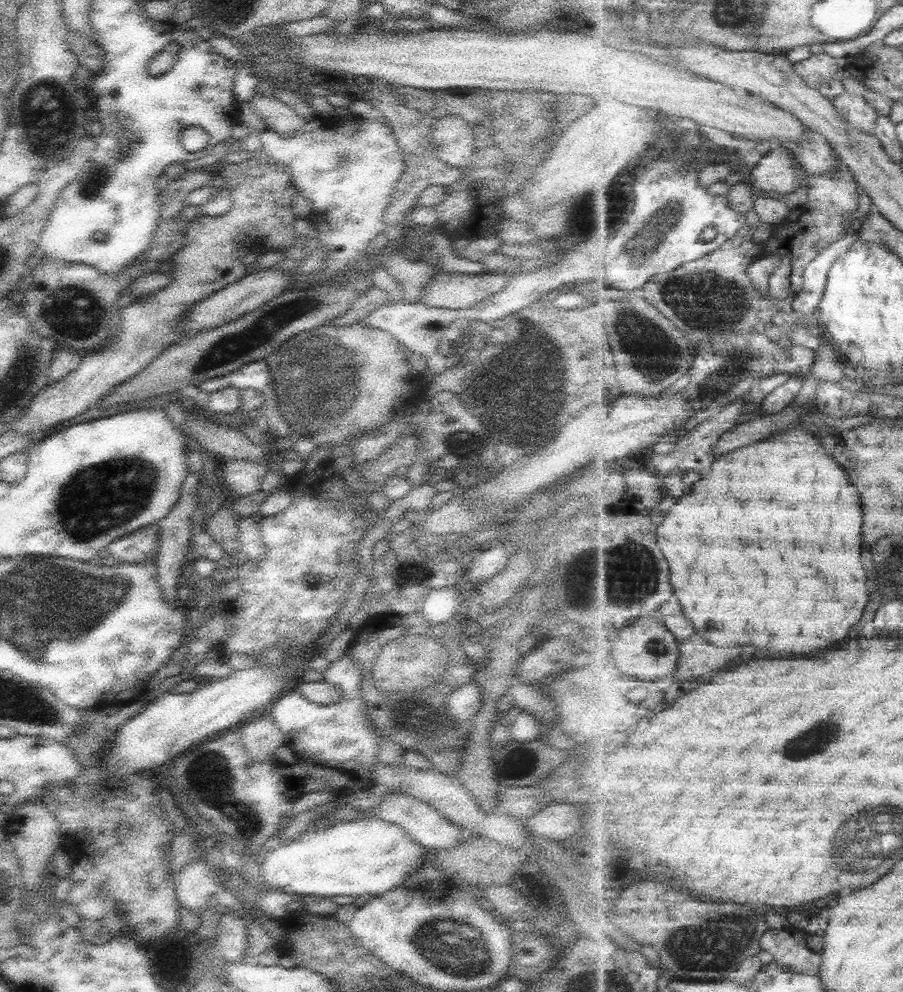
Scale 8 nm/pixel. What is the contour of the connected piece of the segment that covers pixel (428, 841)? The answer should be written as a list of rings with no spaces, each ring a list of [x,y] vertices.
[[[388,793],[384,795],[384,799],[373,808],[374,816],[397,826],[402,826],[420,846],[426,849],[444,850],[458,845],[458,841],[462,839],[463,832],[461,827],[454,825],[447,820],[438,810],[429,806],[428,802],[420,800],[412,795],[404,793]]]

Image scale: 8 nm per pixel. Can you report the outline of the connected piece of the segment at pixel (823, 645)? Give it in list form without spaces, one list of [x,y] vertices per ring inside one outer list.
[[[788,428],[780,431],[780,436],[756,442],[754,446],[744,446],[723,455],[712,464],[712,470],[693,484],[692,494],[683,495],[666,514],[664,524],[658,534],[662,538],[662,550],[672,564],[672,582],[674,592],[680,598],[686,616],[694,622],[697,634],[706,636],[714,646],[756,646],[766,652],[814,656],[836,648],[844,638],[850,636],[852,628],[864,618],[864,608],[870,604],[870,586],[868,570],[862,562],[864,542],[862,542],[862,524],[865,526],[864,500],[860,490],[852,484],[853,477],[824,450],[824,446],[814,438],[812,432],[805,429]]]

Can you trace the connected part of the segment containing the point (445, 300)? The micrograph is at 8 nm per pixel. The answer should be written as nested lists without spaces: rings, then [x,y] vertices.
[[[440,272],[433,276],[421,303],[429,308],[470,311],[480,302],[498,295],[507,286],[508,278],[506,272],[478,275]]]

